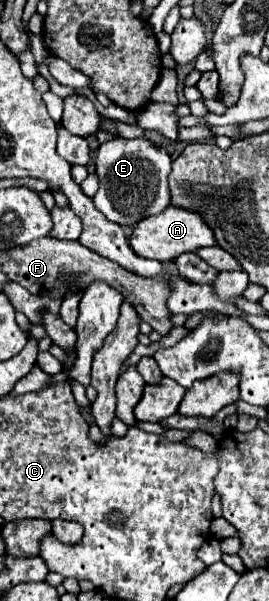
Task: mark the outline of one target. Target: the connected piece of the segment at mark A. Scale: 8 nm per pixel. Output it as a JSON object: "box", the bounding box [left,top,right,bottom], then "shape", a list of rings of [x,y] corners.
{"box":[130,204,214,260],"shape":[[[172,204],[158,216],[150,216],[146,220],[142,220],[130,238],[130,244],[134,248],[134,252],[142,258],[150,258],[150,260],[176,260],[180,254],[184,252],[196,252],[198,248],[206,248],[206,246],[214,246],[214,234],[208,228],[208,224],[202,220],[200,214],[184,210],[184,208],[174,208]]]}

